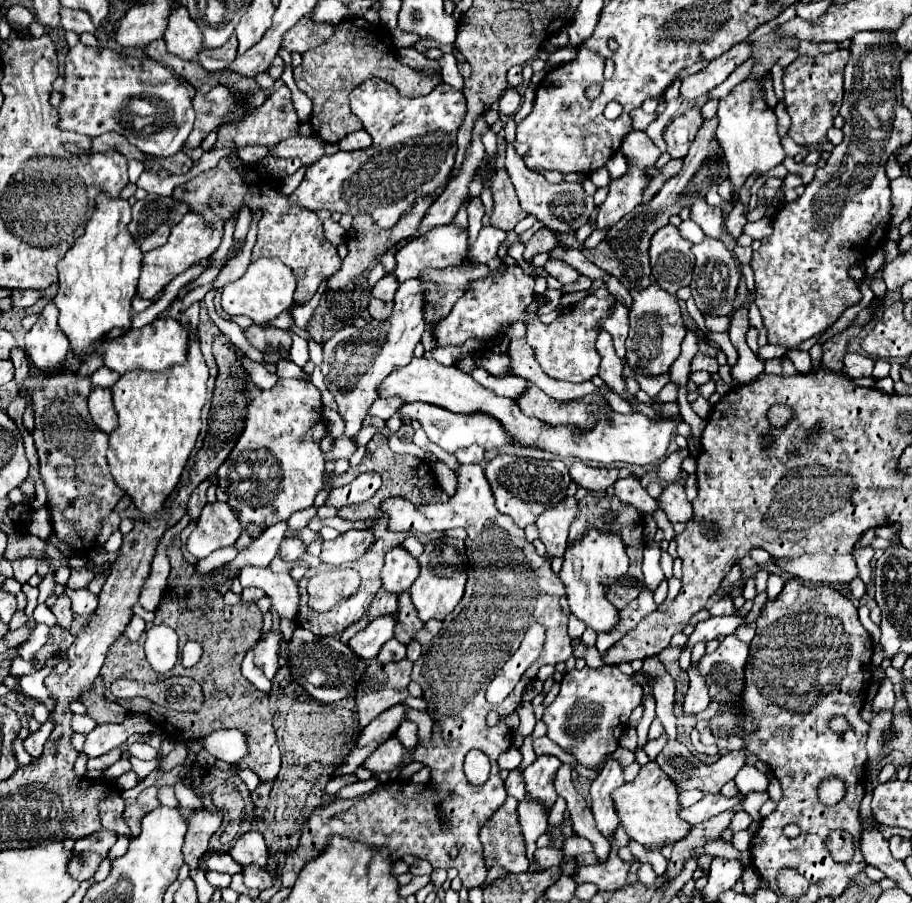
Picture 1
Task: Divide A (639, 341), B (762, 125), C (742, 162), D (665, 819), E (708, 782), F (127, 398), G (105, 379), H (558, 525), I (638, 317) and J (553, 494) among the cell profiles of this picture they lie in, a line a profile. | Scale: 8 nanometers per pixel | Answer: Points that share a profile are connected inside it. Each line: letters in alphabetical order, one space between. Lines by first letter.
A I
B C
D
E
F
G
H
J

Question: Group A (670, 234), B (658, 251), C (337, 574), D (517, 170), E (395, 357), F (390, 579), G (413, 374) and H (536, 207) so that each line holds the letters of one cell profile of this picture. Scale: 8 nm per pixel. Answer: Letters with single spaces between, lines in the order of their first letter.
A B
C
D H
E
F
G

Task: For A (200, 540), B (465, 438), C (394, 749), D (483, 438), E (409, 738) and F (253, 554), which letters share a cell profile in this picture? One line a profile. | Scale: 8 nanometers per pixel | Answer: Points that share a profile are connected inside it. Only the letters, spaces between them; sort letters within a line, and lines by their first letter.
A
B D
C
E
F

